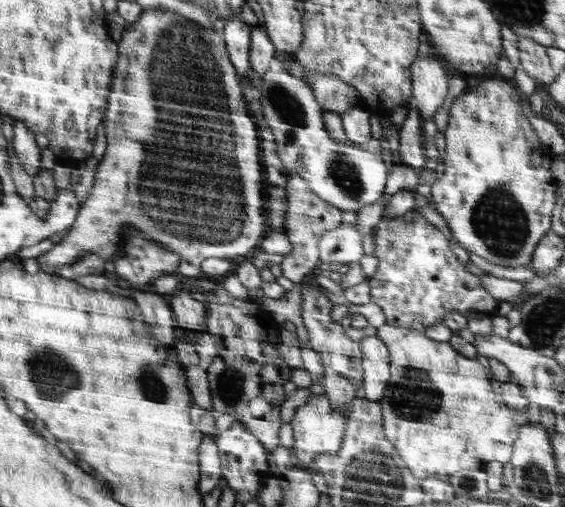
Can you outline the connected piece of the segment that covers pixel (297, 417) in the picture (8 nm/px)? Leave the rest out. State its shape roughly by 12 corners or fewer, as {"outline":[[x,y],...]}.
{"outline":[[311,395],[291,425],[296,464],[341,449],[349,412]]}

